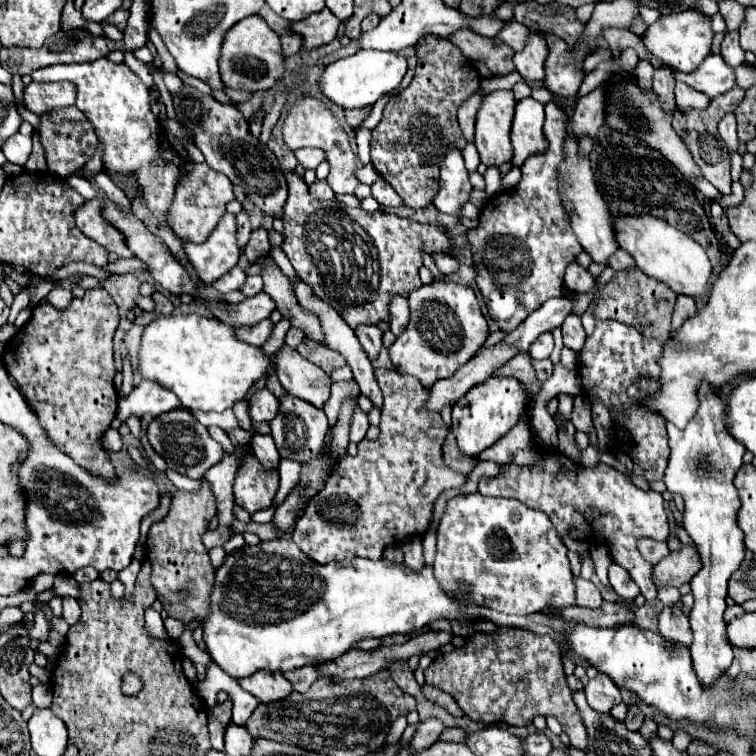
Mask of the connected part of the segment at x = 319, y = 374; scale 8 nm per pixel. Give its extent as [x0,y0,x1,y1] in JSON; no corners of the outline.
[276,346,330,408]

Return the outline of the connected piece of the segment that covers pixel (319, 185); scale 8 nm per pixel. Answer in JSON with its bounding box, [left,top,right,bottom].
[310,180,334,200]

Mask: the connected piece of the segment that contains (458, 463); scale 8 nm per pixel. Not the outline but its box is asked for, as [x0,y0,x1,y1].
[442,432,478,474]

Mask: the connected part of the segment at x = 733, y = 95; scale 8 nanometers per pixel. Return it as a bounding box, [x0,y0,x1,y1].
[672,86,744,194]

